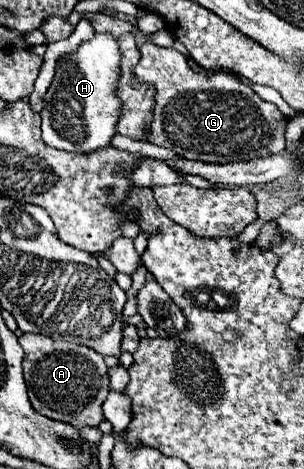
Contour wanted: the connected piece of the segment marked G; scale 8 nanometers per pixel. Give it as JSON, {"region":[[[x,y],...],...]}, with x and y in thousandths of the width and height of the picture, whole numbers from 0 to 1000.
{"region":[[[477,92],[457,100],[464,130],[444,143],[444,160],[470,177],[503,177],[516,190],[510,203],[510,249],[490,267],[497,288],[484,292],[497,305],[569,318],[609,339],[674,343],[674,348],[760,348],[806,343],[839,335],[885,335],[938,318],[938,271],[944,249],[918,237],[911,224],[865,215],[819,181],[780,173],[753,156],[714,160],[661,160],[622,147],[615,126],[582,104],[523,100],[503,92]]]}

